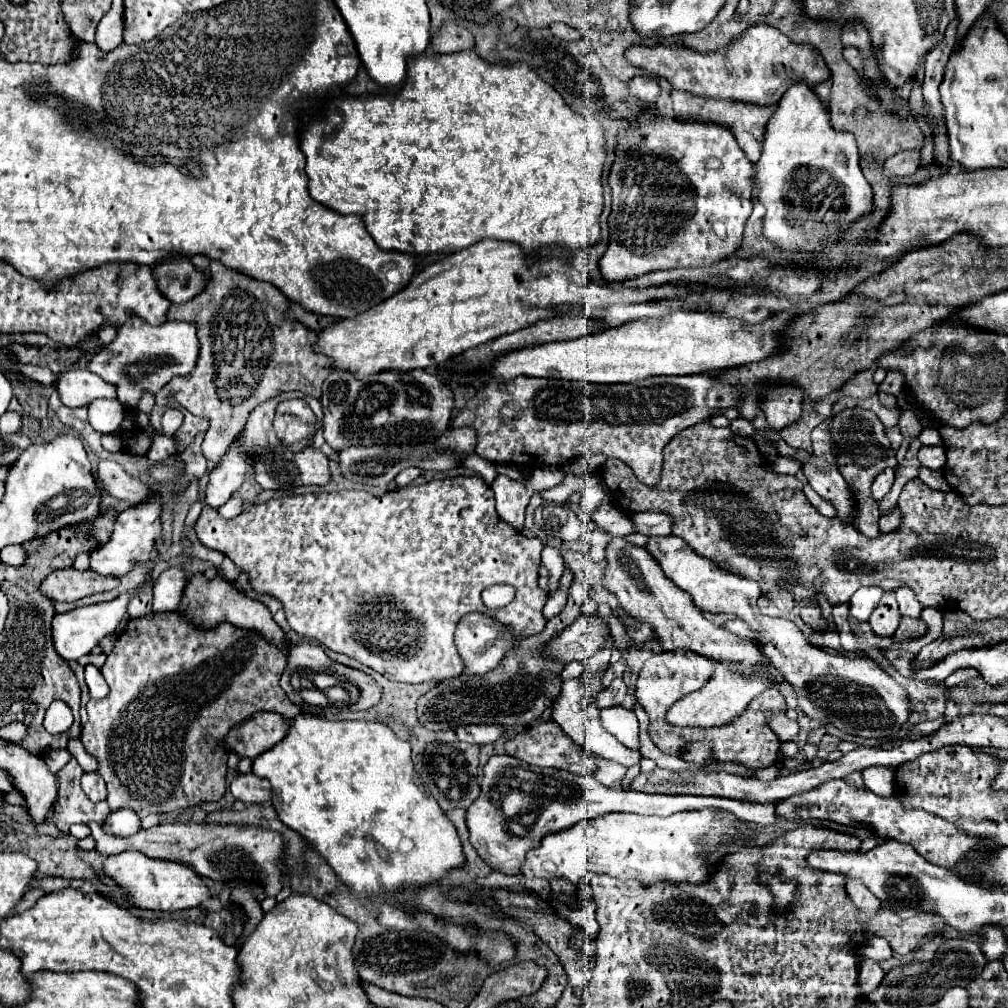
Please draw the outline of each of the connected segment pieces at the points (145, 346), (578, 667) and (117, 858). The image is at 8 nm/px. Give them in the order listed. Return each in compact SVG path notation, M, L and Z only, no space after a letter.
M129 317L127 323L117 329L117 337L91 357L89 371L117 387L117 397L125 409L137 409L143 391L155 395L173 375L187 375L193 371L199 353L195 331L195 325L185 321L167 321L153 327L139 317Z
M573 661L573 663L565 665L565 669L561 671L561 677L563 677L563 679L575 679L575 677L579 677L581 673L583 673L583 663L581 663L581 661Z
M125 851L119 855L111 855L105 859L101 869L109 879L115 881L123 889L123 897L127 903L131 903L137 909L149 909L149 911L183 911L201 907L205 901L211 899L209 887L205 881L189 867L181 863L169 863L169 861L157 861L149 859L139 851Z

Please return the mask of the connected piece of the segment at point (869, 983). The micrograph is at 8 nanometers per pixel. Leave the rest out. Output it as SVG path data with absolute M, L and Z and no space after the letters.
M863 957L859 965L859 987L863 995L869 995L871 991L875 991L875 987L879 987L879 983L883 981L883 975L885 973L877 961Z

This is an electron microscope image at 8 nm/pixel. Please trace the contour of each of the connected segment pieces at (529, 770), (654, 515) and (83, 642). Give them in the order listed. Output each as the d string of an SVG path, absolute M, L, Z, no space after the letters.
M495 755L485 765L485 777L481 795L467 809L469 843L477 855L495 871L505 875L519 875L525 861L525 853L539 847L539 839L547 833L567 829L581 819L599 817L613 811L627 811L639 815L661 815L667 817L677 811L691 809L719 809L733 813L745 823L759 827L773 825L777 821L773 803L749 803L735 799L713 799L713 797L691 797L691 795L649 795L639 791L611 789L595 781L593 777L581 777L561 769L547 769L529 765L517 757Z
M647 511L647 513L633 513L631 521L637 527L637 533L643 535L671 535L671 527L673 527L673 519L671 515L665 515L665 511Z
M141 583L141 585L135 587L135 589L131 589L129 593L119 595L119 597L113 599L113 601L97 603L97 605L89 605L89 607L81 607L81 609L73 609L73 611L55 615L55 619L53 619L53 623L51 623L51 629L53 629L53 647L55 647L57 655L63 657L63 659L67 659L67 661L75 661L75 659L79 659L79 657L91 653L91 649L93 649L105 635L115 633L117 625L119 625L121 619L125 617L129 599L131 599L135 593L139 593L143 587L145 587L145 583Z

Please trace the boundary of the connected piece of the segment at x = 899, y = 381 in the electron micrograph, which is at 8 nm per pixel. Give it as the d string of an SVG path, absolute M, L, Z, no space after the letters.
M889 371L885 381L879 385L879 391L885 391L889 395L899 395L905 387L905 379L903 379L903 373L899 371Z

